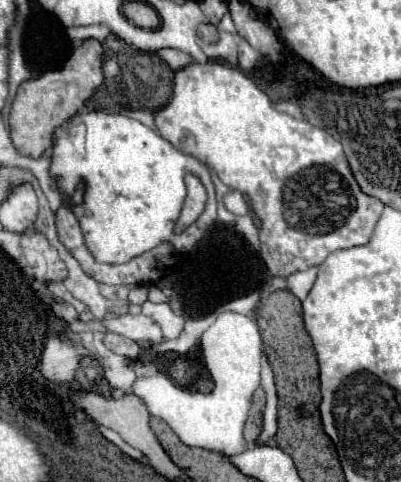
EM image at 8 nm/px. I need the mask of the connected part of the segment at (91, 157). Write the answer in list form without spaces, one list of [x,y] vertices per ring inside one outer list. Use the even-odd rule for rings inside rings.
[[[103,110],[78,113],[56,129],[49,174],[57,180],[63,204],[77,216],[85,246],[97,262],[123,264],[147,250],[153,250],[161,242],[173,244],[179,252],[189,252],[191,244],[197,244],[217,218],[217,194],[209,168],[197,158],[173,148],[169,140],[157,134],[155,124],[145,125],[128,111],[125,114],[120,110],[119,113],[107,114]],[[78,128],[83,128],[86,133],[86,154],[79,154],[75,150],[79,147],[72,142],[72,130]],[[189,172],[207,184],[209,206],[205,206],[205,212],[185,232],[175,234],[175,222],[187,194],[185,174]],[[79,180],[87,186],[85,200],[83,204],[71,204]]]

